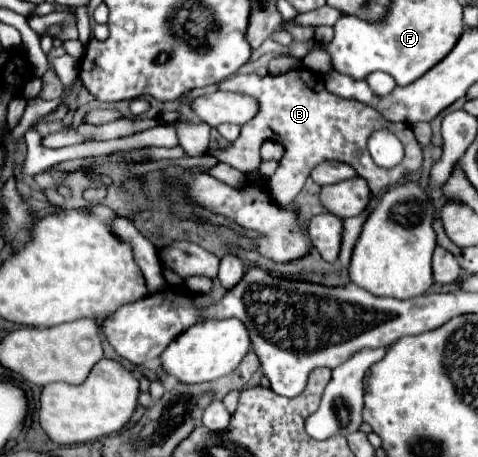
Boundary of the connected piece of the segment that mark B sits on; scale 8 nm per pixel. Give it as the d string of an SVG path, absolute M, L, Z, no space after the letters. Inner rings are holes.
M290 70L286 74L278 76L258 76L258 74L236 74L224 82L218 84L218 90L228 92L244 92L260 102L260 110L254 116L254 120L246 122L242 126L240 136L230 144L230 148L208 148L208 154L214 156L218 162L226 162L234 166L240 172L256 170L260 164L260 146L264 140L274 140L284 146L284 156L280 160L280 166L270 178L270 192L280 204L290 204L300 188L304 186L306 178L310 176L312 168L326 160L338 160L352 164L356 172L368 182L372 196L386 190L388 186L394 186L398 180L404 180L410 172L418 170L422 164L422 148L416 142L410 126L406 124L390 124L386 122L374 108L356 102L346 100L334 94L328 94L324 88L306 88L302 82L302 76L298 70ZM388 128L392 130L398 140L404 144L406 156L400 164L394 168L380 168L372 162L372 156L366 150L366 142L374 130Z

